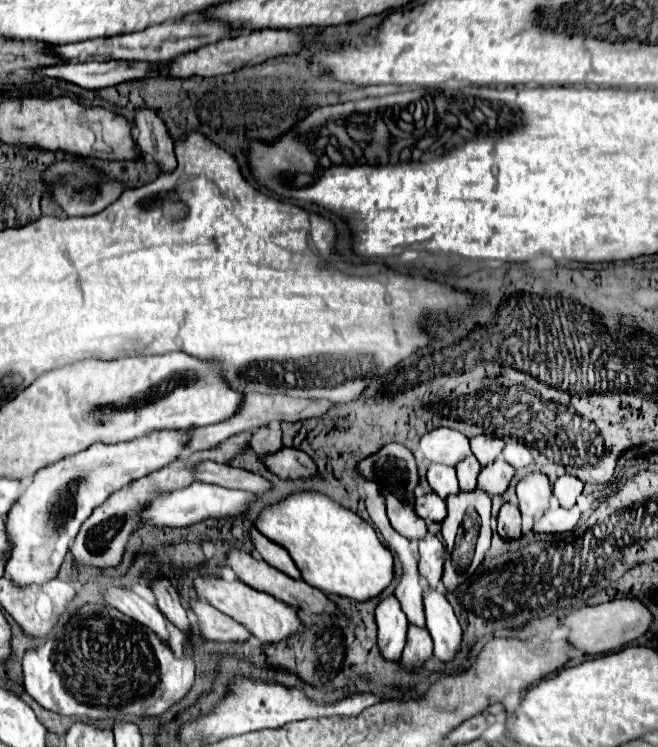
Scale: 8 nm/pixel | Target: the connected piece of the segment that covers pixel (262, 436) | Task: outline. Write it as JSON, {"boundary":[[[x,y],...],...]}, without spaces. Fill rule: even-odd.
{"boundary":[[[268,424],[258,428],[252,438],[250,438],[250,446],[258,456],[264,456],[268,452],[276,452],[282,448],[280,442],[280,424]]]}

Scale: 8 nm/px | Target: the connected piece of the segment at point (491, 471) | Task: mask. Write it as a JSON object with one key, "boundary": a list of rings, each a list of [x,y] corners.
{"boundary":[[[504,458],[494,460],[494,464],[488,464],[486,468],[480,470],[478,488],[482,488],[488,494],[502,494],[508,488],[512,476],[514,476],[514,468],[506,464]]]}

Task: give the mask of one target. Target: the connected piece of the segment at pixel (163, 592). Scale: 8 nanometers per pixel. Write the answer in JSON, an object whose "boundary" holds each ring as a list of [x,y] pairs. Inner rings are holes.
{"boundary":[[[164,576],[164,578],[154,578],[154,580],[150,582],[150,588],[152,588],[154,596],[156,596],[156,604],[158,604],[158,608],[162,610],[162,614],[164,614],[174,626],[178,626],[180,630],[188,632],[188,630],[190,630],[188,612],[186,612],[186,608],[182,606],[180,594],[176,592],[172,580],[166,578],[166,576]]]}

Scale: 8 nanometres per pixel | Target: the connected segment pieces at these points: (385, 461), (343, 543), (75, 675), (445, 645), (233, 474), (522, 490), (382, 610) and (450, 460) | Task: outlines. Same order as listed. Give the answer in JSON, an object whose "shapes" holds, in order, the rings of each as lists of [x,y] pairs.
{"shapes":[[[[398,442],[386,444],[384,448],[380,448],[380,452],[364,458],[356,470],[362,478],[378,482],[382,490],[386,492],[386,510],[388,510],[388,518],[394,530],[398,530],[408,540],[420,540],[426,536],[426,524],[414,512],[414,488],[418,486],[418,468],[414,462],[414,454],[406,446]]],[[[302,490],[288,494],[258,514],[256,528],[288,550],[306,584],[326,594],[364,602],[378,596],[394,576],[392,552],[384,548],[374,528],[322,492]]],[[[84,604],[70,614],[70,620],[44,644],[30,648],[22,660],[24,688],[46,710],[62,716],[86,718],[126,718],[128,714],[156,716],[182,700],[194,682],[192,644],[186,644],[184,656],[176,656],[172,646],[158,640],[150,628],[142,628],[130,616],[104,604]]],[[[428,588],[424,592],[424,614],[426,628],[434,640],[434,656],[442,662],[452,660],[462,640],[462,628],[444,594]]],[[[198,462],[192,466],[192,474],[196,482],[206,482],[206,484],[218,484],[224,488],[238,488],[246,492],[266,492],[270,488],[270,482],[266,482],[262,476],[256,476],[252,472],[232,468],[230,464],[218,464],[218,462]]],[[[536,470],[526,474],[518,484],[516,484],[516,494],[520,502],[520,512],[522,512],[522,522],[524,522],[524,532],[532,528],[532,522],[548,508],[550,504],[550,494],[552,488],[548,484],[548,478],[544,472]]],[[[392,594],[384,598],[376,608],[376,624],[378,624],[378,646],[386,660],[398,660],[404,644],[408,620],[398,604],[398,598]]],[[[434,428],[420,438],[420,450],[430,462],[456,466],[470,454],[468,438],[452,428]]]]}

